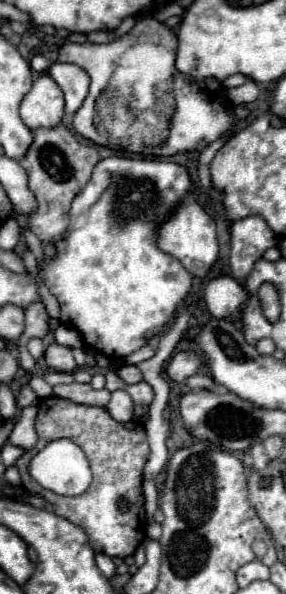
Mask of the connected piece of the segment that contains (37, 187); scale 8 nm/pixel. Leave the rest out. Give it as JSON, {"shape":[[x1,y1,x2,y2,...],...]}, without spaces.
{"shape":[[64,124,54,128,36,128,34,142,28,154,20,160,20,166,28,174,30,190,38,200,38,212,28,218,30,230,40,238,46,258,56,256,54,244,62,240,62,234,68,228,68,210,74,196,88,184,94,166,100,162,96,146,80,142]]}

